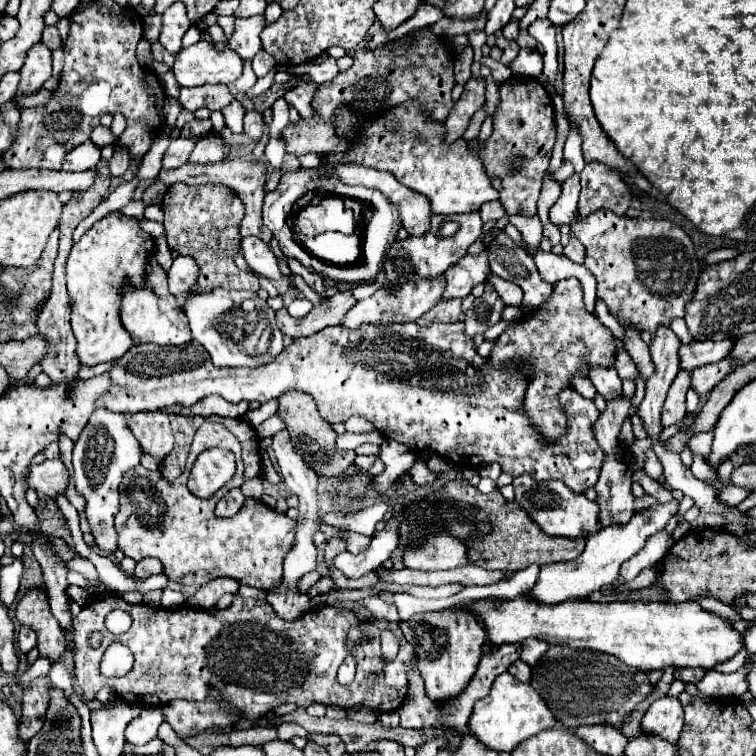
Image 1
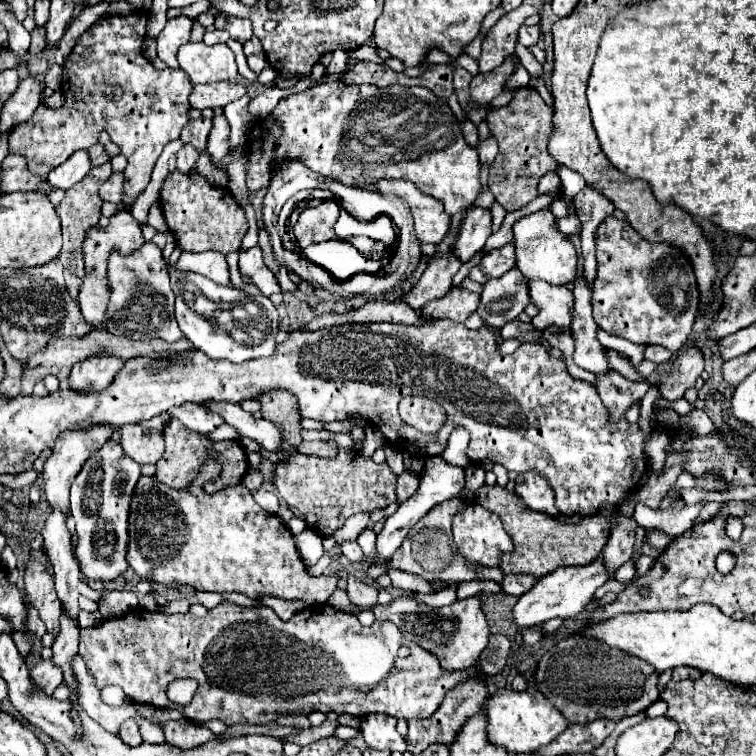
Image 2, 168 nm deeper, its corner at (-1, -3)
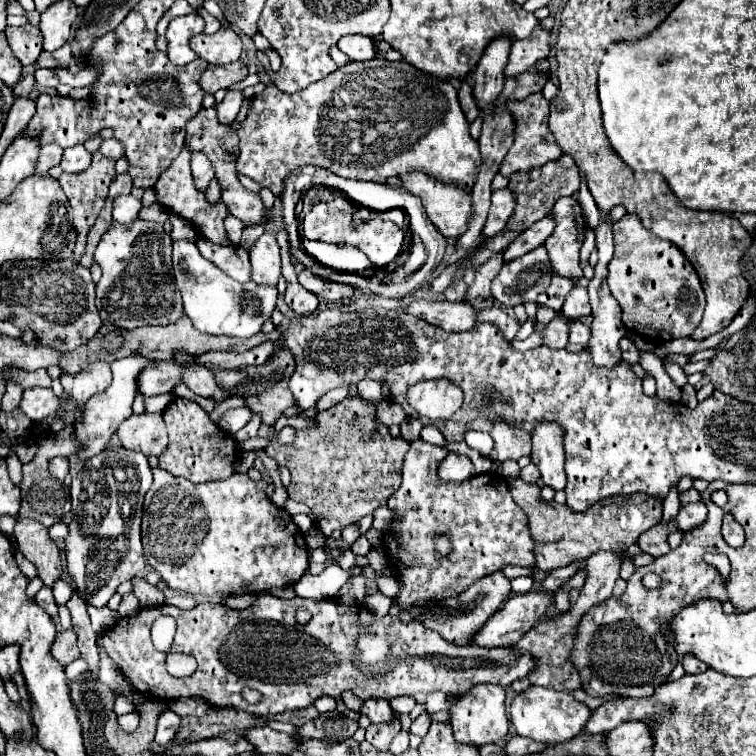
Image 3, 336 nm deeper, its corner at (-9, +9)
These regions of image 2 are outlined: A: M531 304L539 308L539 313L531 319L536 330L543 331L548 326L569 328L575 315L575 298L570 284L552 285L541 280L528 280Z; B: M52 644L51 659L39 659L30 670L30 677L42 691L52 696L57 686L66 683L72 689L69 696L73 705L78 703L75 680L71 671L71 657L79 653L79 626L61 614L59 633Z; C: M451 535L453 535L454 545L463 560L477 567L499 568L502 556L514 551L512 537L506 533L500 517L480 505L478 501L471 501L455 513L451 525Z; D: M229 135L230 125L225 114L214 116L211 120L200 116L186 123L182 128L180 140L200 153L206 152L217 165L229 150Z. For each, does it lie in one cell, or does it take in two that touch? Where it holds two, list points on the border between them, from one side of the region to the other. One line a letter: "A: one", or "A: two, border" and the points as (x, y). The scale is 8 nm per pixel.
A: one
B: two, border (50, 659), (62, 670), (64, 682)
C: one
D: two, border (212, 119), (207, 136), (206, 151)

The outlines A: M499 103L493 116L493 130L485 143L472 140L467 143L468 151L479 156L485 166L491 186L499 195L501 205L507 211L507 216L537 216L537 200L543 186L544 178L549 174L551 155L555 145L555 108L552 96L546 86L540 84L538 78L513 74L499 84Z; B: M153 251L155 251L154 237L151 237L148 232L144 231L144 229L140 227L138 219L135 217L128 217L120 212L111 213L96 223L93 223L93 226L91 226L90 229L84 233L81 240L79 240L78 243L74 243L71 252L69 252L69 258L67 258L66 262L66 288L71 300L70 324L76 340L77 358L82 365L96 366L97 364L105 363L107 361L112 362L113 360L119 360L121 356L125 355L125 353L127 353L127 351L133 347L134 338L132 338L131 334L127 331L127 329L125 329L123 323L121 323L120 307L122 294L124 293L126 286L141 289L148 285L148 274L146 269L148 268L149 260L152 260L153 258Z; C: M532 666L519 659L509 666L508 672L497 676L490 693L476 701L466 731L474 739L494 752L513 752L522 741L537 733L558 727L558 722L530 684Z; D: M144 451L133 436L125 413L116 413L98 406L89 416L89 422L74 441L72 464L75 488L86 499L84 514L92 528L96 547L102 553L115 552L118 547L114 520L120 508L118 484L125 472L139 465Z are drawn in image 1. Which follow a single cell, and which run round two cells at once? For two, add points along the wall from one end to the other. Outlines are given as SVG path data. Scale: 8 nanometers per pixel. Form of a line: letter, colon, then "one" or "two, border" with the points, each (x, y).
A: one
B: one
C: two, border (507, 672), (518, 678), (529, 684)
D: one

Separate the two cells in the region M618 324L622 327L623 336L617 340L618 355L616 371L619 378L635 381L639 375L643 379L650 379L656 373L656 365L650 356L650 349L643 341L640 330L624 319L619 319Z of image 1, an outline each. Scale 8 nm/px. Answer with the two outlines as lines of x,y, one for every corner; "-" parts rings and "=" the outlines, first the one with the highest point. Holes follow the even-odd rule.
619,319
618,324
622,327
623,336
621,340
626,353
630,355
630,360
633,360
639,375
643,379
650,379
653,373
656,373
656,365
650,356
649,346
641,337
640,330
637,330
632,322
624,319
=
617,340
616,342
618,355
616,360
616,371
619,375
619,378
631,379
631,381
635,381
637,377
639,377
639,373
637,367
635,366
633,360
630,360
629,353
626,353
624,344
622,344
622,340

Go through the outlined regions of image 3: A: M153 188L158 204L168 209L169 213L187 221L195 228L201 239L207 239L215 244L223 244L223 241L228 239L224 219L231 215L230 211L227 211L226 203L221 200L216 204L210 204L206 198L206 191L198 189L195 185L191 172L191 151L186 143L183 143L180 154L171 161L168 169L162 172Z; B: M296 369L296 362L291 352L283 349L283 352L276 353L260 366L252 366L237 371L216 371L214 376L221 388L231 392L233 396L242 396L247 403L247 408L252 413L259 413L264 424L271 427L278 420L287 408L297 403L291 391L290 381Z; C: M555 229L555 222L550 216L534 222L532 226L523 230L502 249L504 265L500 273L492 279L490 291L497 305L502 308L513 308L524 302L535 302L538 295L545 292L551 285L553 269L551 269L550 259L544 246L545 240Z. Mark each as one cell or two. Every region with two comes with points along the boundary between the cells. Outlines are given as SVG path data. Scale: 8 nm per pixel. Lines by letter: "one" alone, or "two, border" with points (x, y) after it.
A: one
B: one
C: two, border (543, 245), (535, 247), (524, 255), (504, 263)

